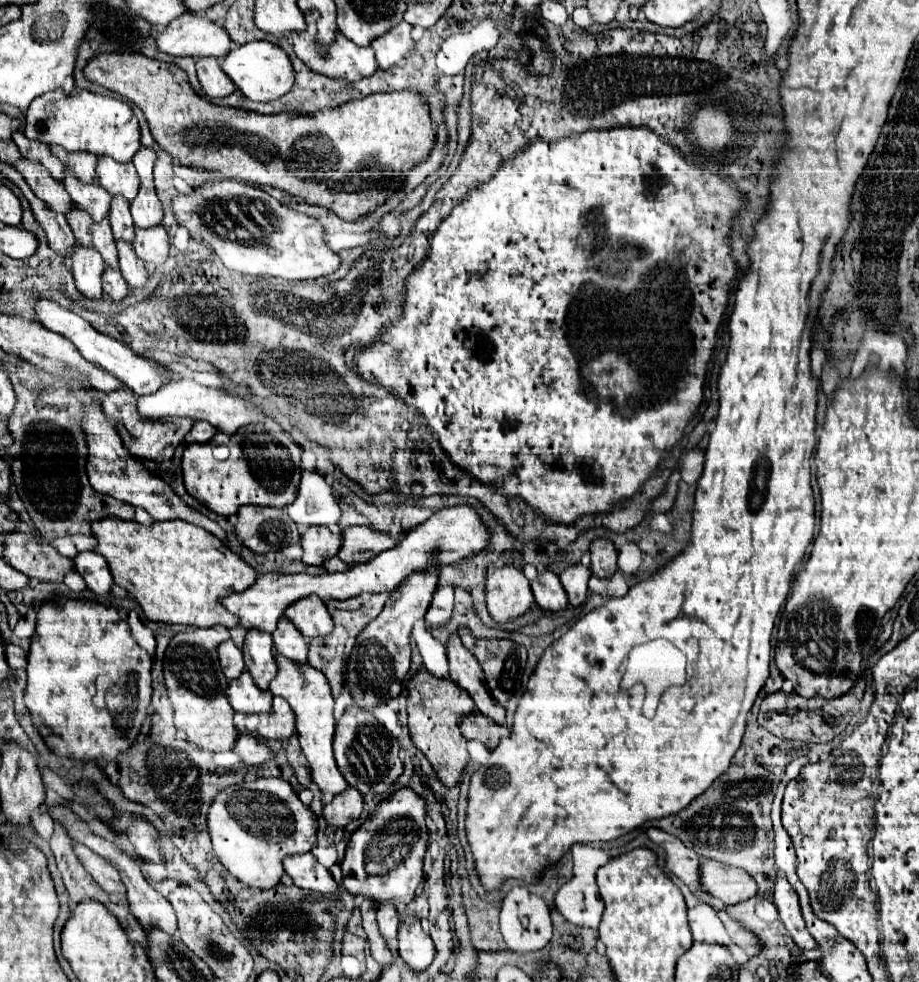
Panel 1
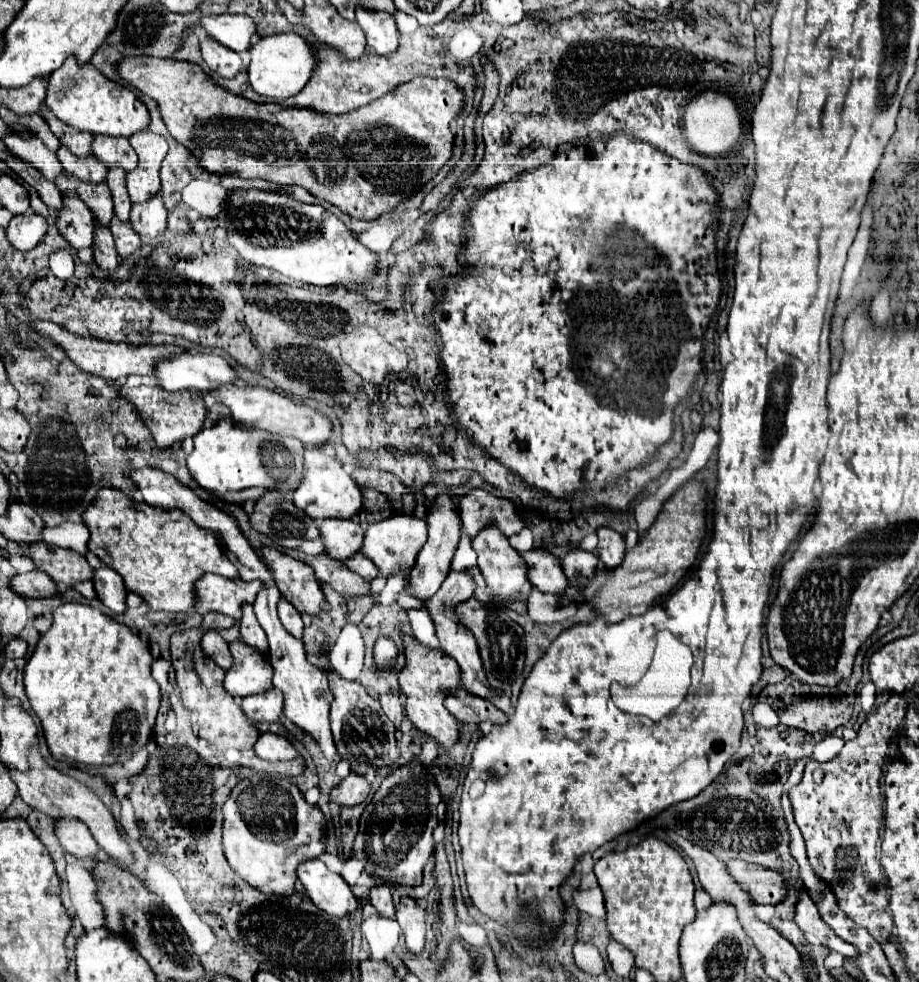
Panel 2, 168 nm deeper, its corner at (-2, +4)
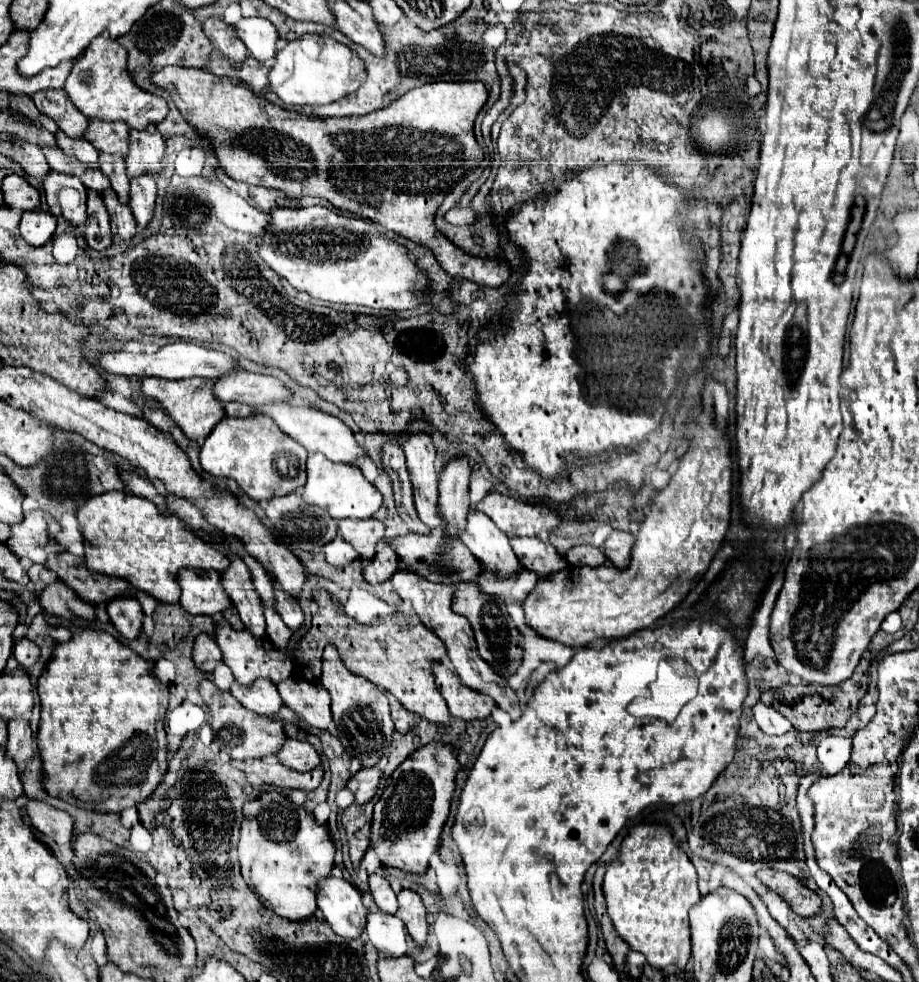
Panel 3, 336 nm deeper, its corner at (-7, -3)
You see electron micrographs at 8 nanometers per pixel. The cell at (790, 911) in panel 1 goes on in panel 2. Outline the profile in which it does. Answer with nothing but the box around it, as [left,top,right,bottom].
[795,891,857,957]

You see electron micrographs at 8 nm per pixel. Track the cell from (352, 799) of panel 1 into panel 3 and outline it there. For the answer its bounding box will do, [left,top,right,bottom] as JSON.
[348,766,380,804]

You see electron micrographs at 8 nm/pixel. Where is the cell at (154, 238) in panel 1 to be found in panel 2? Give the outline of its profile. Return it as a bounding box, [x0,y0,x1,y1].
[131,197,167,239]

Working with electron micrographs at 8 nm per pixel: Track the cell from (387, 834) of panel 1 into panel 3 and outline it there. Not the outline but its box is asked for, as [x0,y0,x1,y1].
[370,742,462,874]

